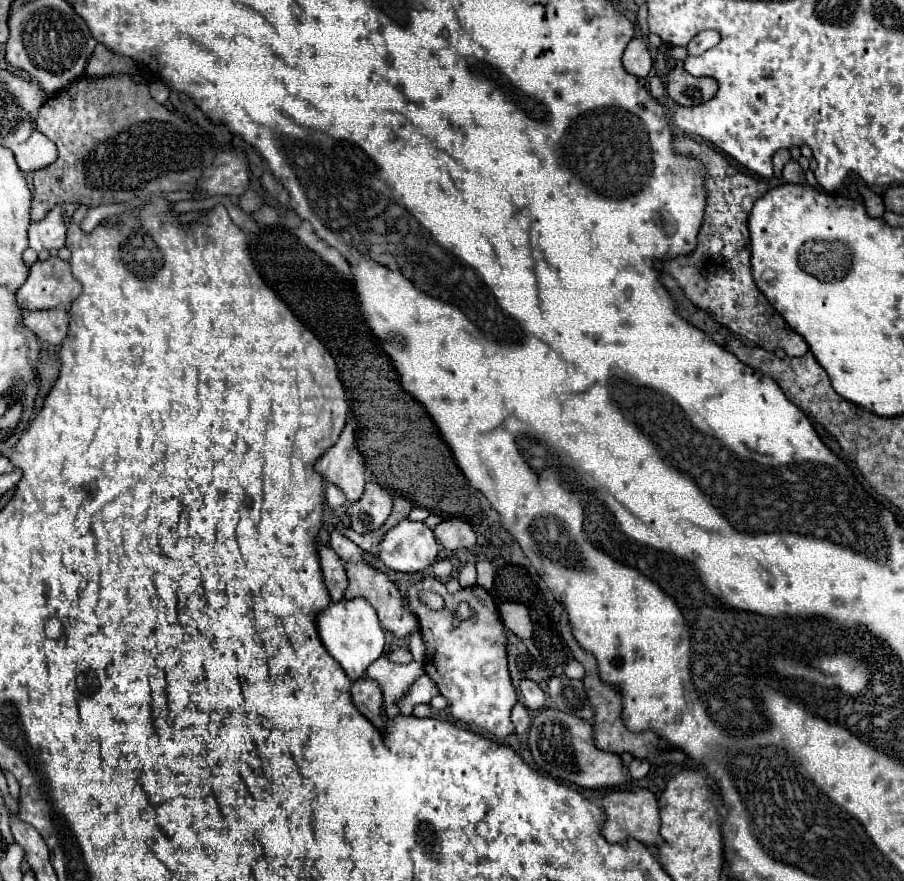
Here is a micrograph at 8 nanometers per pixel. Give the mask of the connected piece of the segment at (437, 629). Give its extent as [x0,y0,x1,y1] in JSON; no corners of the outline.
[406,577,516,737]

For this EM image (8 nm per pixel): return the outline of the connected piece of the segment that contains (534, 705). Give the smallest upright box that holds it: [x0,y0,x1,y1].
[520,679,546,711]

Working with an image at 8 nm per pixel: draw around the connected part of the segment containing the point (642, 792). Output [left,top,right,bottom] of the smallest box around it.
[600,789,662,847]

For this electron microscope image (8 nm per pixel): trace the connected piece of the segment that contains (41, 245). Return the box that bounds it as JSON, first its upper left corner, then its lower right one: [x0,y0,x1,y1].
[28,205,76,251]

